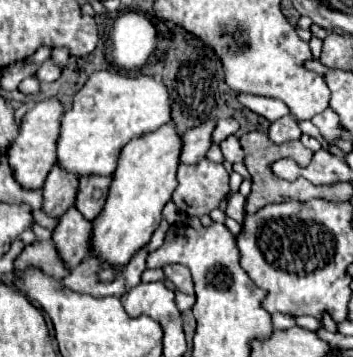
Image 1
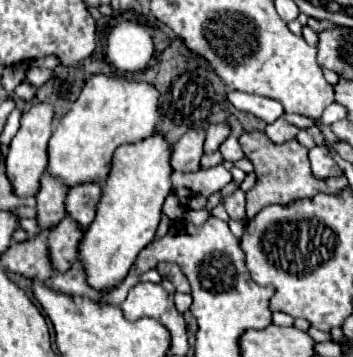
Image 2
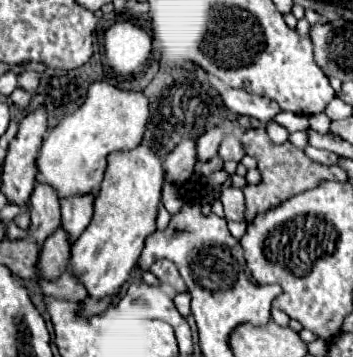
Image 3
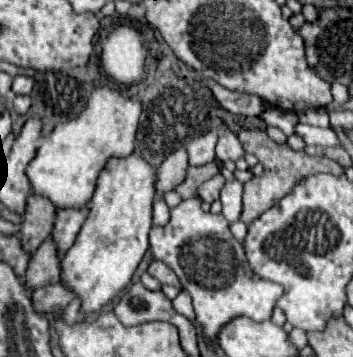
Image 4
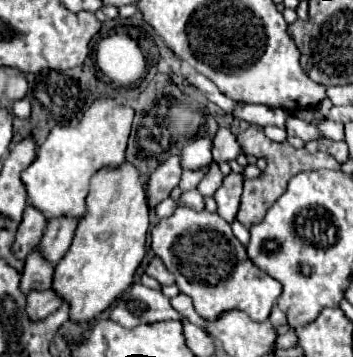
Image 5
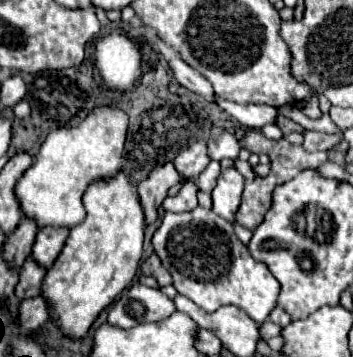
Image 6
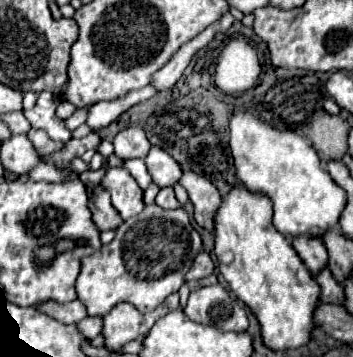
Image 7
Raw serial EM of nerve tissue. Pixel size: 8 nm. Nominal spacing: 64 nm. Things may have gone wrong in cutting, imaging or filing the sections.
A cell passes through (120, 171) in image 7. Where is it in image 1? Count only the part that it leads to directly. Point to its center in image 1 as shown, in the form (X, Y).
(236, 206)

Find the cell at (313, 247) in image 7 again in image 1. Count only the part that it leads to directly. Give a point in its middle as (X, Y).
(93, 190)

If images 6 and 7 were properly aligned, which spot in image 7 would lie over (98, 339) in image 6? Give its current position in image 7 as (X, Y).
(254, 339)

